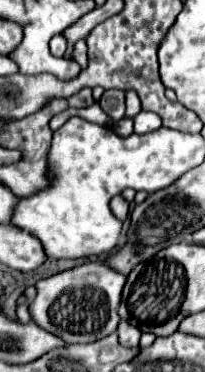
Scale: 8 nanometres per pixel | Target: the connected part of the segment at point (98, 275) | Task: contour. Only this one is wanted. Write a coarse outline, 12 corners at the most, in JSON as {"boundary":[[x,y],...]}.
{"boundary":[[87,262],[35,284],[31,320],[63,342],[117,330],[125,276]]}

